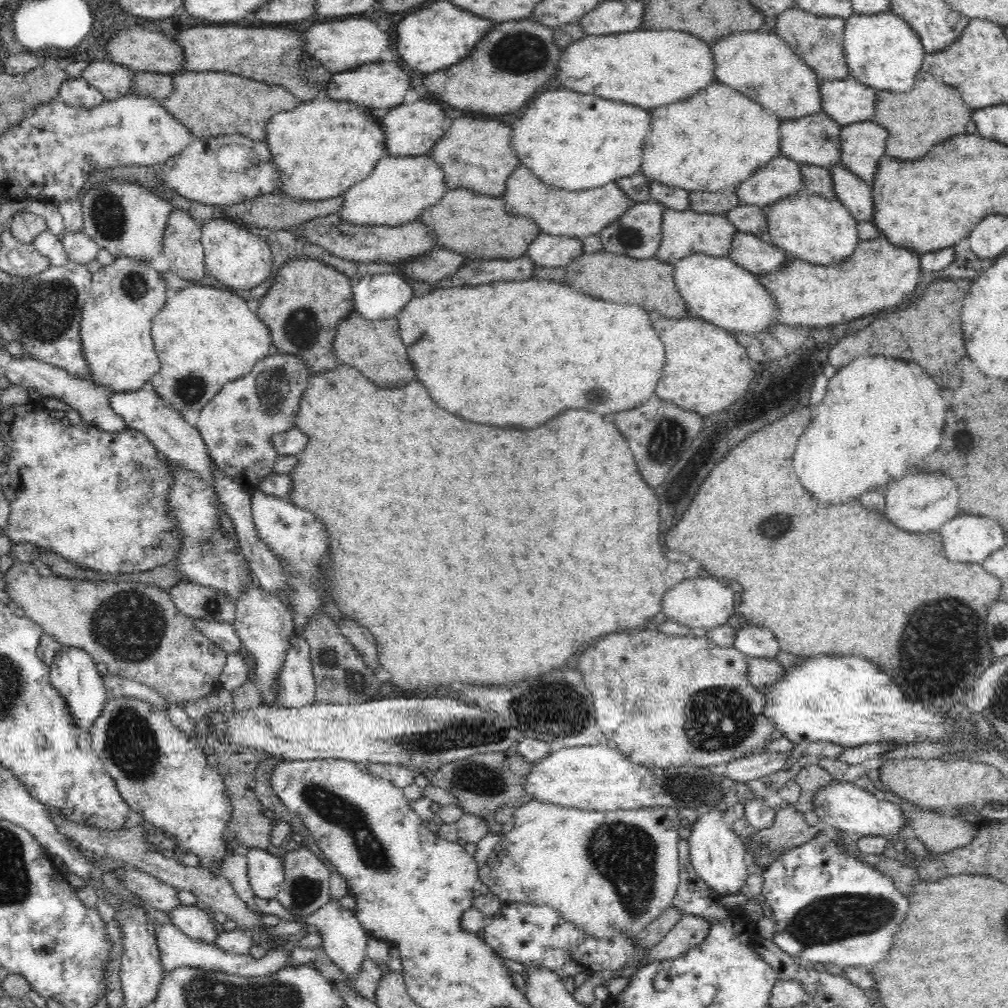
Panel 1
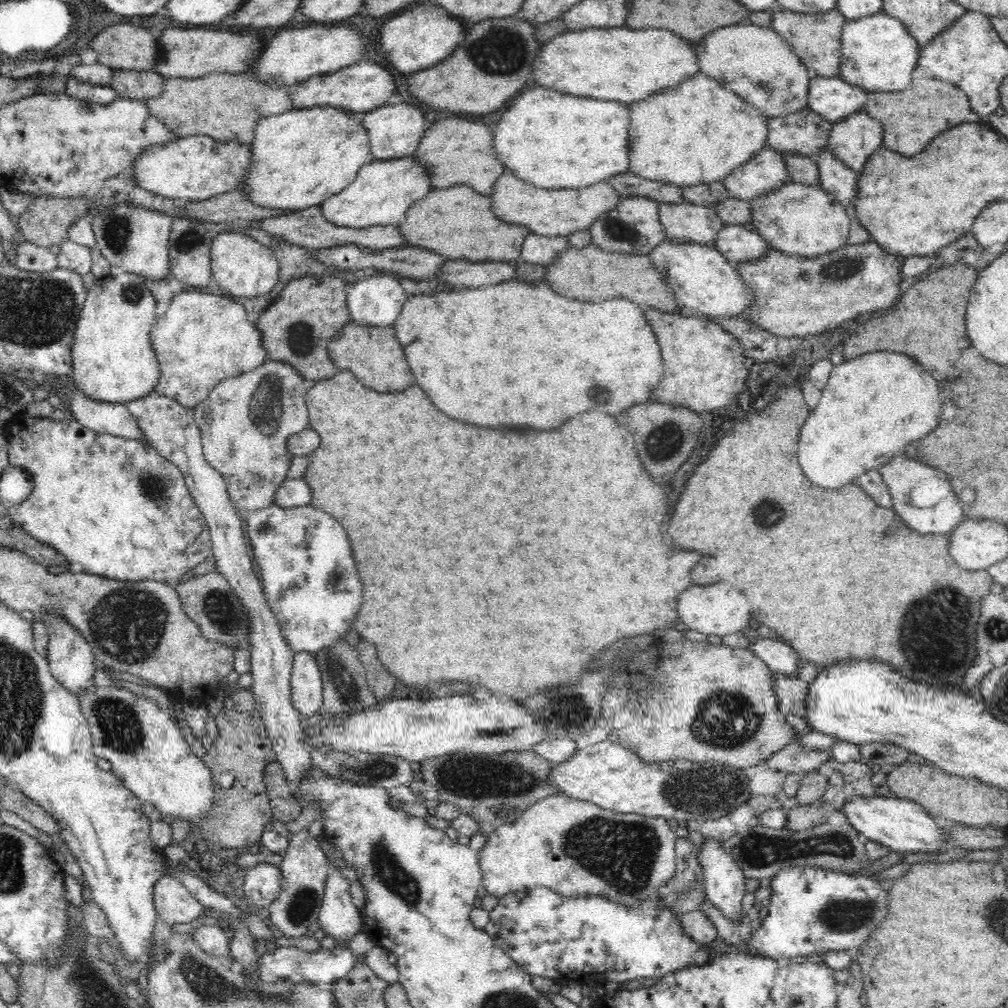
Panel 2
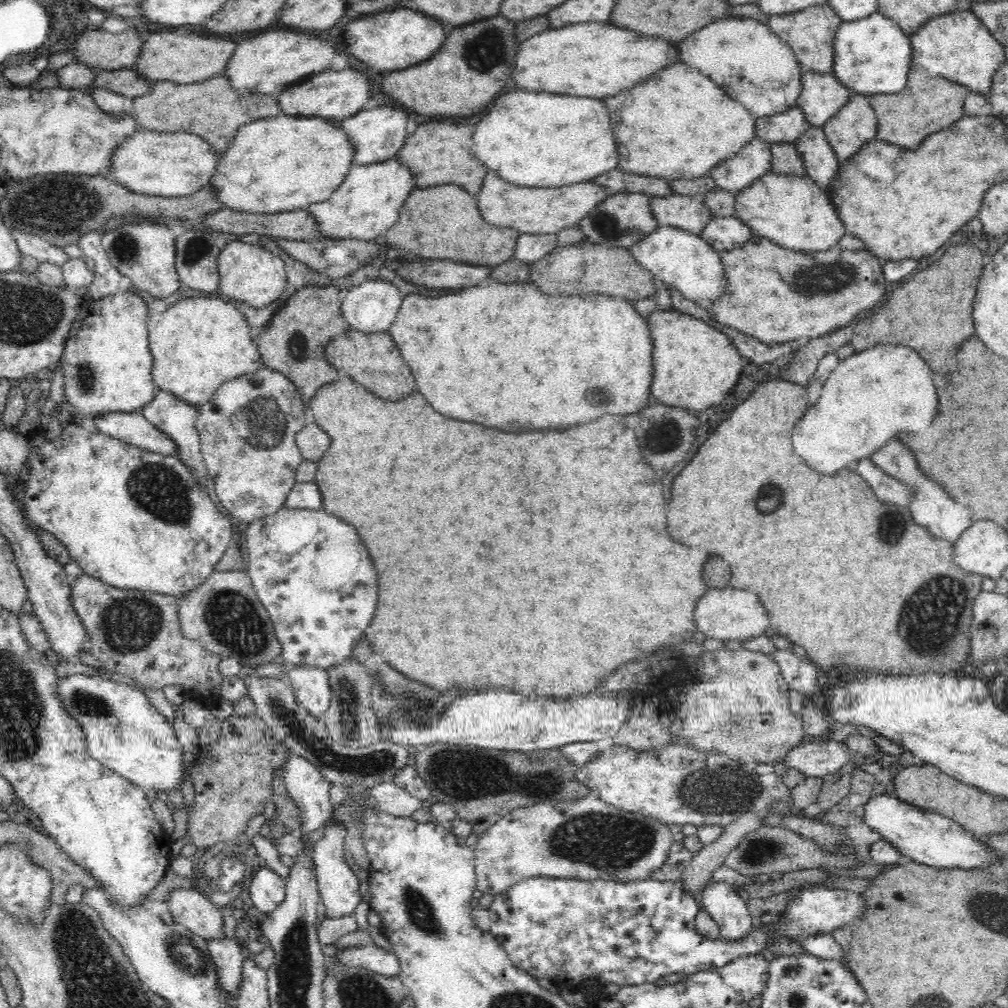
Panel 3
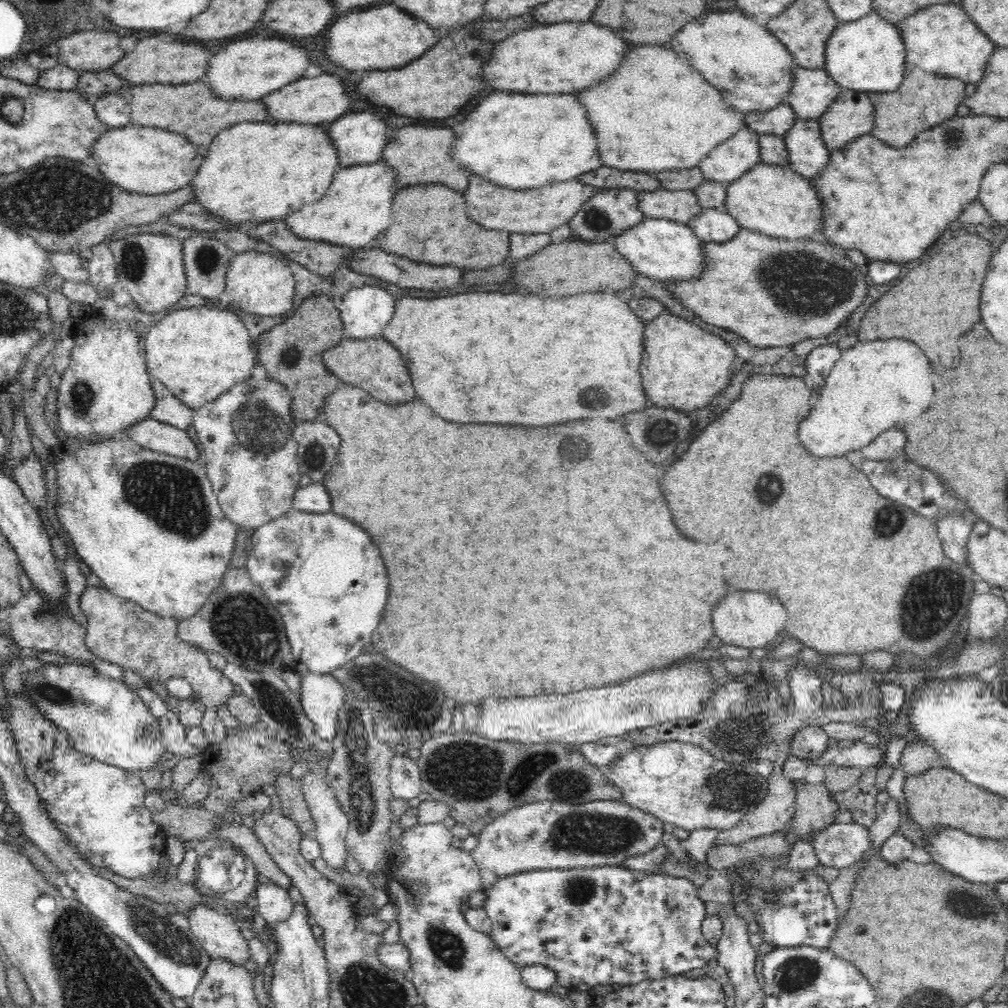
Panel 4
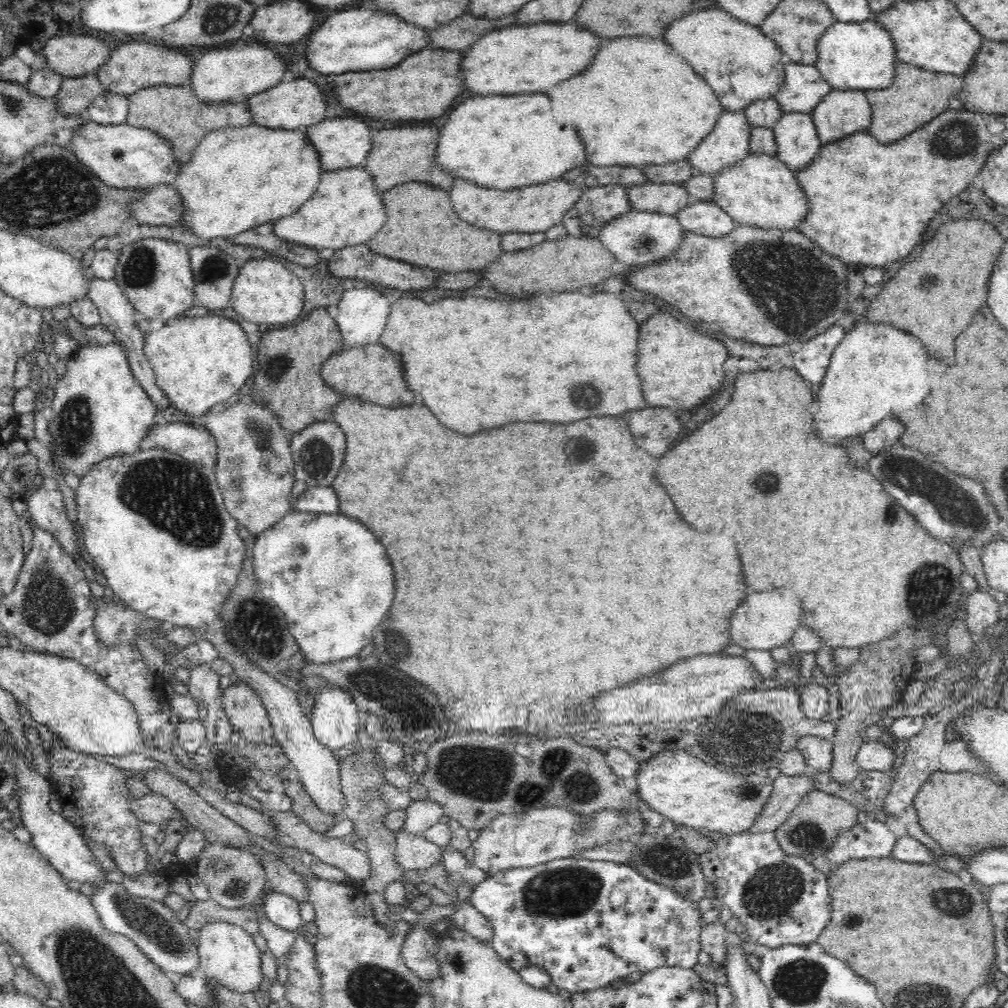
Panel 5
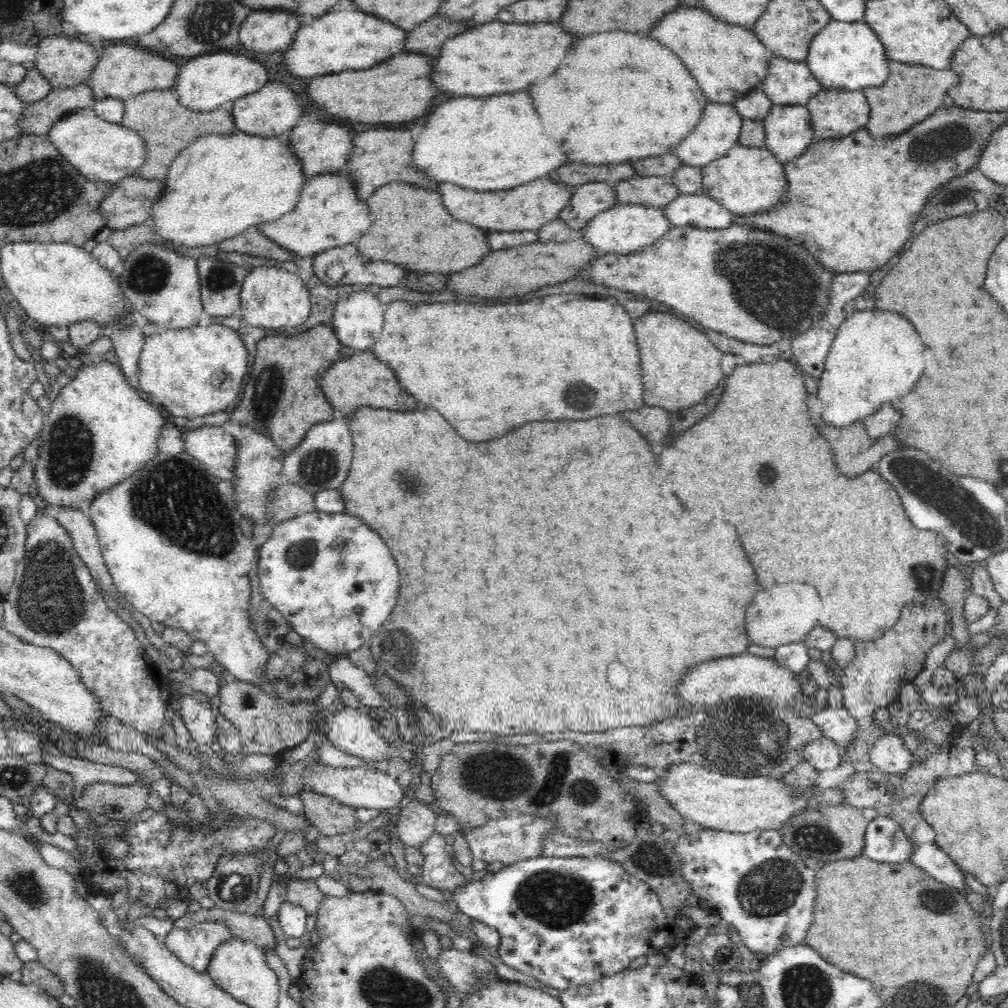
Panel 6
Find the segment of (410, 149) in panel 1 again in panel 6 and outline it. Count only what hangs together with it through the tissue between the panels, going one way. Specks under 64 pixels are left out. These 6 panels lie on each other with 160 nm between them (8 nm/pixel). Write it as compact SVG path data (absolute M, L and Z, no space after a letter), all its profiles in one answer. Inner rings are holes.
M302 122L294 125L284 136L289 151L301 165L302 176L308 179L326 173L341 172L351 153L350 132L328 122Z

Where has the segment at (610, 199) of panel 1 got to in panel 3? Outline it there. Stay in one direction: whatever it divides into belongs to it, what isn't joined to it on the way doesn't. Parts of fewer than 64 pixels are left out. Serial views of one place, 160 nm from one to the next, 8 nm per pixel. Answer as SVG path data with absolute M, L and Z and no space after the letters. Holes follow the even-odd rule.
M488 170L482 188L476 194L476 206L480 210L480 216L492 226L510 226L525 234L557 234L560 230L578 226L578 222L602 202L606 195L604 187L591 180L568 186L518 188L502 182L496 174Z

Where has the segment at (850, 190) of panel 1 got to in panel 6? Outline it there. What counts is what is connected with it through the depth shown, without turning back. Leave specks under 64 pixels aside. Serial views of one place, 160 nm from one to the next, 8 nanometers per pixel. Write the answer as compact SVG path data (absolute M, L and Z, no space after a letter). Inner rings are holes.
M772 105L763 118L764 146L784 164L815 141L807 105Z

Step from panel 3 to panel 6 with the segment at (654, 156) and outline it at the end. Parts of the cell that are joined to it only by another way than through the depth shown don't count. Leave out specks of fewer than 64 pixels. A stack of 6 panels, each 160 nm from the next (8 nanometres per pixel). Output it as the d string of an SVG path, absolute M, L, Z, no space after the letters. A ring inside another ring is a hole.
M610 30L610 32L602 32L602 34L588 34L588 36L582 36L582 38L574 40L570 52L566 54L566 58L562 60L558 70L554 70L554 74L550 74L550 76L546 76L542 80L536 80L528 88L528 94L532 98L532 104L534 104L536 112L538 112L538 118L540 118L542 128L544 128L544 134L550 136L554 142L558 142L562 146L562 152L566 156L566 160L580 162L580 164L584 165L611 165L628 162L635 158L646 158L672 152L674 146L694 128L694 125L701 117L703 108L710 101L700 90L700 86L694 82L694 78L684 68L684 64L670 50L666 50L664 46L660 46L658 42L654 42L648 36L622 32L622 30Z

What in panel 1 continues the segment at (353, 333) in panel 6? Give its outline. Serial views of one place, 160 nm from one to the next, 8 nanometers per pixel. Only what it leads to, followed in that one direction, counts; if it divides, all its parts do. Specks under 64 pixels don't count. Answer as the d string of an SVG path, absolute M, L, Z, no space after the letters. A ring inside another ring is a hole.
M400 274L367 275L353 286L353 310L366 320L386 320L397 317L413 296Z

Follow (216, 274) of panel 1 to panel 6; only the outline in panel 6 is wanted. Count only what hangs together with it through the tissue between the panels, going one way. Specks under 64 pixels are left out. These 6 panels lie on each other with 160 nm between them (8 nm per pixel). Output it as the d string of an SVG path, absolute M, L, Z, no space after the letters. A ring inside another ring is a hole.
M258 266L247 274L240 292L241 310L239 315L252 326L283 330L284 333L298 331L310 318L309 287L302 278L286 270L272 266Z

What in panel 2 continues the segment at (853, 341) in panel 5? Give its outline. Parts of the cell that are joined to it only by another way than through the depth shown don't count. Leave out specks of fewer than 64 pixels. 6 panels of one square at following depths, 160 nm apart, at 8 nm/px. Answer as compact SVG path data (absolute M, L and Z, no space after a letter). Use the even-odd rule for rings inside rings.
M870 352L856 360L834 366L832 376L822 389L822 400L810 410L798 438L798 460L806 476L824 488L842 488L846 482L856 482L860 474L888 462L894 454L902 452L904 446L916 438L926 436L936 428L942 398L936 380L924 370L924 366L906 354L896 352Z

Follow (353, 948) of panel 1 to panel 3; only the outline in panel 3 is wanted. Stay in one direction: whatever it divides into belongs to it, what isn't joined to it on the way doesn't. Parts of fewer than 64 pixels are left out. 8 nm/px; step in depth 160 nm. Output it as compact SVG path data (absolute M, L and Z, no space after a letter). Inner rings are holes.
M330 818L323 824L324 834L320 840L314 842L313 856L314 871L317 878L317 889L320 898L324 901L328 918L342 918L358 908L362 902L360 886L357 874L350 869L350 864L346 862L346 836L347 829L336 819Z

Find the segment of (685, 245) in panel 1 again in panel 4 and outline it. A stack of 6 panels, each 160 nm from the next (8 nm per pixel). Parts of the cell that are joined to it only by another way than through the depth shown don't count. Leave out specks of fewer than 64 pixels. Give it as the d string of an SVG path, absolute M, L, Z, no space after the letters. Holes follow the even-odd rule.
M691 190L639 191L639 210L645 219L670 219L687 225L700 214L702 208L697 196Z

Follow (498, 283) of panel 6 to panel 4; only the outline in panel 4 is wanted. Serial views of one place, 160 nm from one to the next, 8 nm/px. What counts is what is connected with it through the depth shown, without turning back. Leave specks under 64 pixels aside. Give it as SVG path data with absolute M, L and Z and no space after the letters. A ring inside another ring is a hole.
M573 236L562 243L551 243L532 258L524 258L518 264L518 276L524 280L512 280L512 284L538 296L570 296L578 292L616 292L631 288L638 273L630 261L624 258L611 241L590 242ZM592 268L602 268L604 272L592 272ZM612 268L612 270L610 270Z

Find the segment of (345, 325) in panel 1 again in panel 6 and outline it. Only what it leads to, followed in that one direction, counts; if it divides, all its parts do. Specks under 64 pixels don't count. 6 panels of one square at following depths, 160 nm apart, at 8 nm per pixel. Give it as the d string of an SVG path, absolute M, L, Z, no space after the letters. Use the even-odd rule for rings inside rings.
M370 349L354 351L350 356L338 359L322 375L320 388L337 416L347 420L354 417L358 410L364 409L366 406L400 410L400 412L408 412L408 410L416 408L416 404L414 404L416 400L398 386L394 374L373 354Z

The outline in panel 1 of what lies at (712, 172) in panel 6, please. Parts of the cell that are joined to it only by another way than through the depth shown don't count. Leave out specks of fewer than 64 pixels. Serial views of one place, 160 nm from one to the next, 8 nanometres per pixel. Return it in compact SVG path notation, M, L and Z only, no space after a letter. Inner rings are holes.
M800 190L764 207L763 212L767 225L765 238L792 259L819 265L839 263L847 259L861 241L856 230L858 222L836 198L824 198L822 195Z

